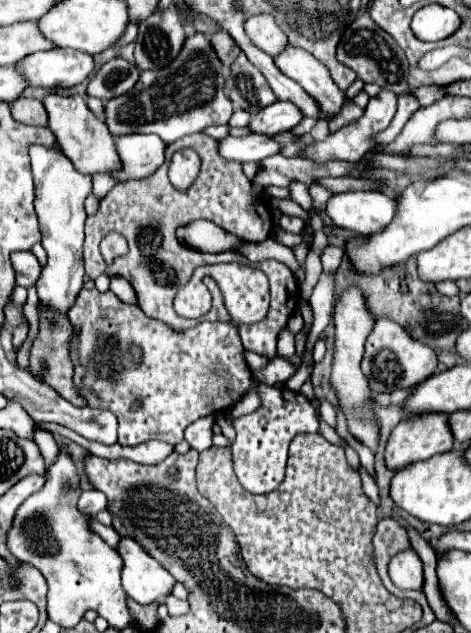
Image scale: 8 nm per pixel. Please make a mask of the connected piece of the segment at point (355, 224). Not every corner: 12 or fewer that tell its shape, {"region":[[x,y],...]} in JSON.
{"region":[[382,192],[334,194],[326,216],[372,234],[388,226],[394,198]]}

